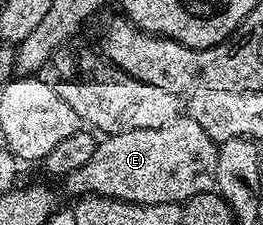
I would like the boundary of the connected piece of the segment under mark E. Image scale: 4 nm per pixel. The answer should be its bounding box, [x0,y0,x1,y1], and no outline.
[63,116,218,206]

